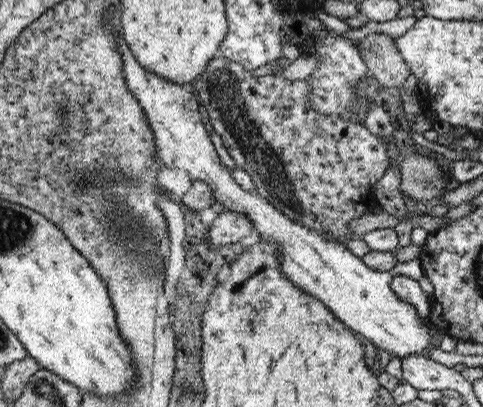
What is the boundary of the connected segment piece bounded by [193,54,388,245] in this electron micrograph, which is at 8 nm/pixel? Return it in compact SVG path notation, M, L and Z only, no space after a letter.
M221 54L212 57L208 61L204 71L196 78L193 90L200 100L201 107L207 112L211 131L215 131L221 136L222 142L230 158L236 163L237 168L244 170L251 177L257 196L264 198L276 211L282 212L286 216L285 218L288 218L292 223L307 227L309 230L316 232L324 241L345 245L346 240L357 239L357 236L351 232L351 228L348 225L356 218L362 217L378 207L377 199L375 198L376 183L382 178L386 169L388 169L386 144L380 138L371 134L364 124L345 121L338 118L338 116L330 116L330 114L326 116L326 114L316 112L312 108L312 104L308 102L308 91L312 90L310 90L307 80L290 81L285 79L282 73L259 76L259 78L254 77L250 70L246 70L241 64Z

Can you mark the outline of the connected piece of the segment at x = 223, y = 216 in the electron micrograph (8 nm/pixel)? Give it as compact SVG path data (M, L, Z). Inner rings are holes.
M224 210L217 217L209 228L210 247L239 243L241 238L255 231L252 220L246 213Z

